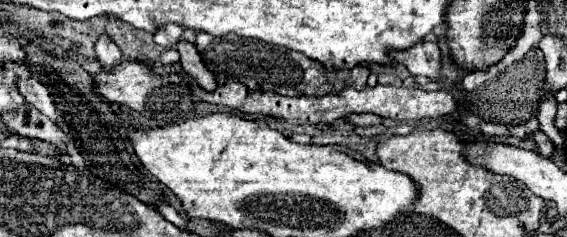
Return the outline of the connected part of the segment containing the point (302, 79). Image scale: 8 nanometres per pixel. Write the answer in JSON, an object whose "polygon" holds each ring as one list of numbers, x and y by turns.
{"polygon":[[198,32,196,46,198,46,198,52,200,52,206,68,214,76,240,80,250,90,278,92,282,88,282,92,288,96,294,96,294,92,296,92,296,96,298,94,322,96,328,92,338,92,346,86,366,88,366,80,370,74,368,66,364,66,364,64,358,64,358,68,352,68,352,70,328,72,318,62,312,62,304,54,298,54,298,52,292,52,292,50,286,50,280,46,272,46,272,44,266,44,260,40,240,38,236,34,226,34,222,38,216,38,216,36,210,36,206,32]]}

